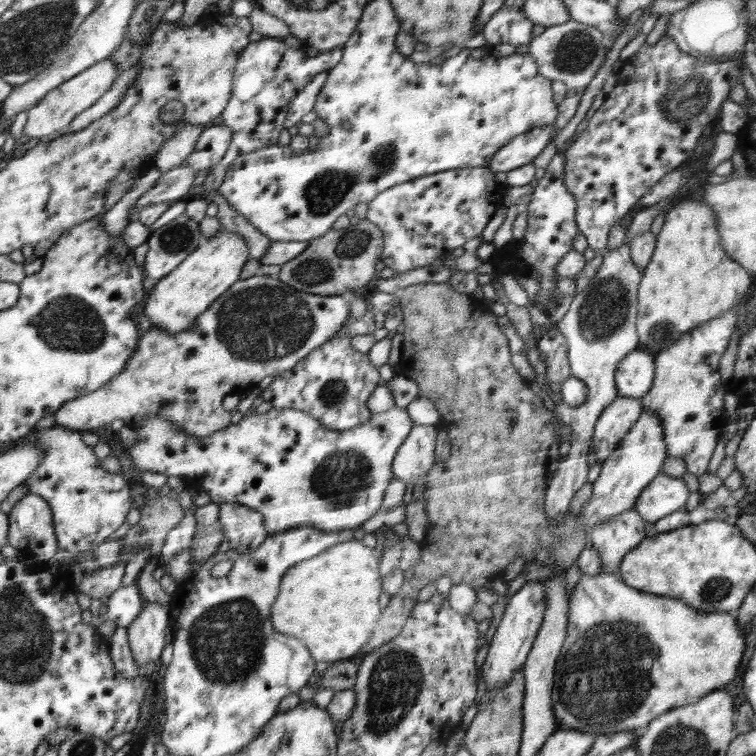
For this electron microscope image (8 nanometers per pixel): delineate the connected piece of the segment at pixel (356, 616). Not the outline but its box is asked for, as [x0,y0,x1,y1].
[273,538,382,663]

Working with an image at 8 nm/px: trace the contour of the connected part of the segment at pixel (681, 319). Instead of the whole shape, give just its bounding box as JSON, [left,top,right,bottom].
[638,200,752,358]

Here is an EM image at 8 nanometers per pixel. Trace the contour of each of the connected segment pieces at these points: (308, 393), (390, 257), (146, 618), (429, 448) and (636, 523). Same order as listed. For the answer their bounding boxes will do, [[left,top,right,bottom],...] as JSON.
[[261,310,380,431],[366,167,508,275],[128,604,170,668],[394,425,436,487],[588,507,645,575]]

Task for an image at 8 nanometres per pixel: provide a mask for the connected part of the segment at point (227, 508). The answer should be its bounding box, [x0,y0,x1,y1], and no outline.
[218,502,270,553]

